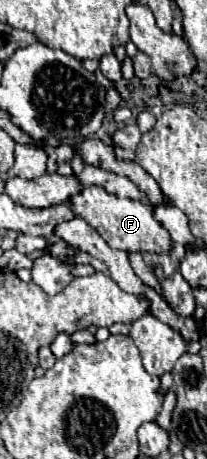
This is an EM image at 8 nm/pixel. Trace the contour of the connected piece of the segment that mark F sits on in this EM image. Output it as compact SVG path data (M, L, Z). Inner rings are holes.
M86 186L80 194L70 198L72 210L84 218L112 248L118 250L138 250L138 252L156 252L166 254L172 252L172 238L156 218L152 218L152 210L148 210L148 202L128 200L108 194L100 186Z

